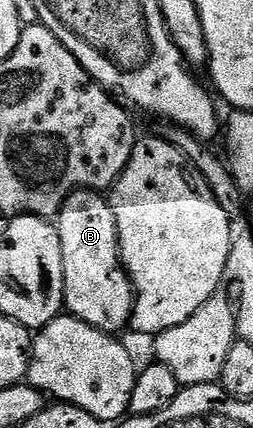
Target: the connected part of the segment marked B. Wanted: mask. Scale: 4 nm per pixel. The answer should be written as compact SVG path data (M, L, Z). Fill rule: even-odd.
M72 191L61 211L55 217L55 226L63 249L63 285L65 286L64 310L79 321L95 329L116 336L117 331L128 328L133 310L133 283L121 265L121 250L117 240L117 226L112 202L95 191Z

